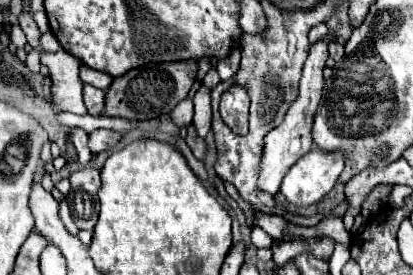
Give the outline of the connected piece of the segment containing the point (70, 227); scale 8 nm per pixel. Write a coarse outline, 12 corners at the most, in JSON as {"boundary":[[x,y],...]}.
{"boundary":[[67,201],[59,203],[59,217],[63,219],[67,231],[73,235],[79,233]]}

